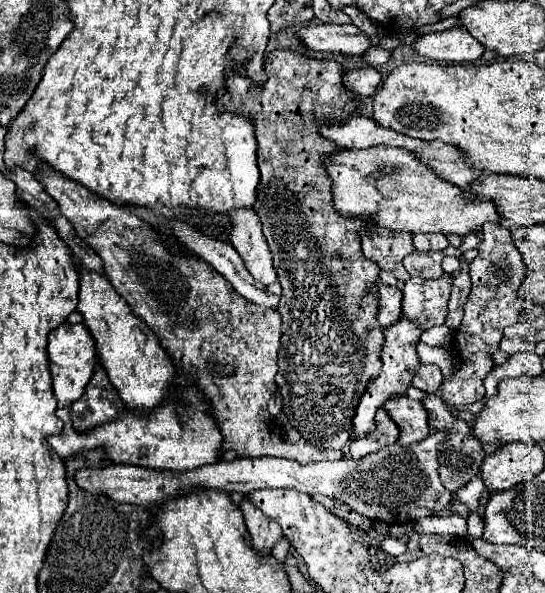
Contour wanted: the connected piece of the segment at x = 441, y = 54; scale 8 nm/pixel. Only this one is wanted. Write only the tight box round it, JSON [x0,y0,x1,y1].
[413,28,485,62]

